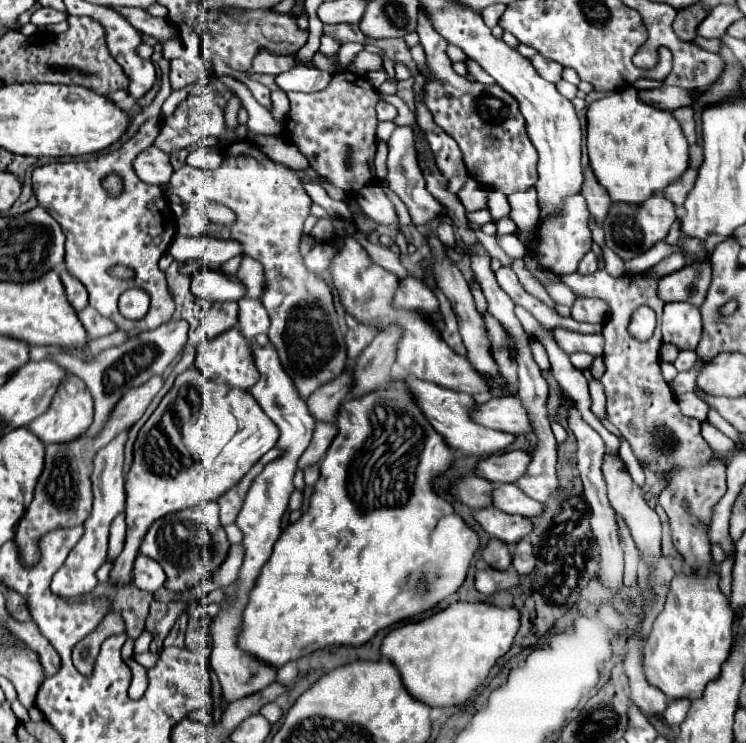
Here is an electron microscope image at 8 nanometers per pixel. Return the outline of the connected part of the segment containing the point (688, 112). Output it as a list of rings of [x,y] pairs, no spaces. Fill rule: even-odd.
[[[681,106],[681,108],[677,108],[677,110],[673,110],[673,114],[675,114],[675,120],[679,122],[679,126],[681,126],[681,130],[683,130],[683,134],[685,134],[685,138],[687,138],[687,142],[689,144],[695,144],[695,122],[693,122],[693,110],[689,108],[689,106]]]

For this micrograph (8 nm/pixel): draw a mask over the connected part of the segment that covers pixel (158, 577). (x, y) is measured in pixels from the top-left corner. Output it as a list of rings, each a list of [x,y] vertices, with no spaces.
[[[139,554],[135,560],[133,578],[135,578],[135,586],[139,586],[141,590],[149,590],[149,592],[159,590],[167,580],[161,564],[155,560],[149,560],[143,554]]]

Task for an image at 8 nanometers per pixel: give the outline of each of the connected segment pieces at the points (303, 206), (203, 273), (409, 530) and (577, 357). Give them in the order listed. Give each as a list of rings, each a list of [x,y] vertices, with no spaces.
[[[251,140],[229,144],[223,150],[223,164],[217,170],[201,170],[201,174],[205,176],[201,182],[205,200],[225,204],[237,214],[233,226],[221,228],[209,224],[207,234],[213,238],[239,240],[243,252],[263,264],[265,288],[261,302],[271,318],[269,340],[295,380],[299,394],[309,396],[325,382],[337,378],[347,362],[331,286],[317,272],[311,272],[297,254],[297,242],[309,216],[311,198],[293,168],[273,162]]]
[[[201,268],[191,276],[191,292],[207,302],[237,302],[245,298],[247,286],[239,278],[227,276],[221,270]]]
[[[395,380],[393,384],[387,384],[387,388],[367,392],[361,398],[347,398],[345,404],[339,408],[337,426],[339,426],[339,432],[337,432],[335,440],[331,442],[325,458],[319,464],[321,478],[315,484],[315,490],[313,490],[313,496],[309,502],[309,510],[297,522],[289,524],[281,532],[279,540],[273,546],[273,554],[271,554],[269,562],[263,566],[261,576],[249,594],[249,604],[243,612],[243,630],[241,630],[239,646],[245,652],[249,652],[249,654],[261,658],[263,662],[273,664],[273,666],[283,666],[289,660],[297,660],[299,656],[307,656],[313,650],[333,646],[333,644],[363,646],[379,630],[389,628],[389,626],[397,624],[399,620],[405,620],[405,618],[411,618],[411,616],[417,616],[417,614],[423,614],[423,612],[435,608],[441,600],[445,600],[447,596],[455,594],[461,588],[461,584],[467,578],[469,564],[481,544],[477,532],[473,532],[471,526],[457,512],[451,510],[451,504],[433,490],[435,476],[441,476],[443,472],[447,472],[451,468],[455,456],[453,456],[449,444],[443,440],[443,436],[439,436],[439,432],[435,432],[435,428],[427,422],[417,400],[407,390],[403,380]]]
[[[571,354],[569,357],[573,365],[580,370],[589,369],[595,360],[595,356],[591,354]]]

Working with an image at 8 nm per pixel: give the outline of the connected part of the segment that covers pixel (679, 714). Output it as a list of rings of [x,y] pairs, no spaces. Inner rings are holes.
[[[669,700],[665,714],[663,714],[665,720],[669,722],[669,726],[679,726],[685,720],[689,704],[691,704],[691,700]]]

